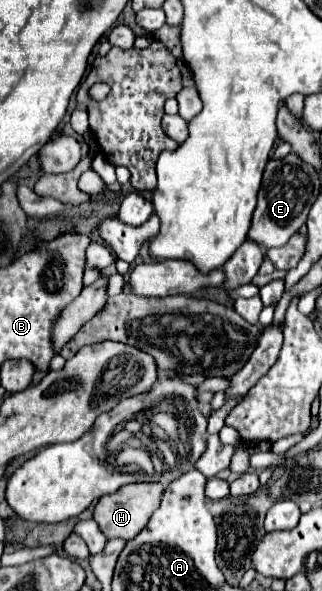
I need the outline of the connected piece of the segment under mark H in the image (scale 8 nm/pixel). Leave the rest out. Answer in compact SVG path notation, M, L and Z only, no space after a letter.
M161 482L127 484L121 490L99 498L99 502L95 504L95 510L93 510L93 518L95 518L95 522L99 524L99 528L103 530L103 534L107 538L131 540L131 538L135 538L147 526L151 514L159 508L161 494L163 494L163 484Z

